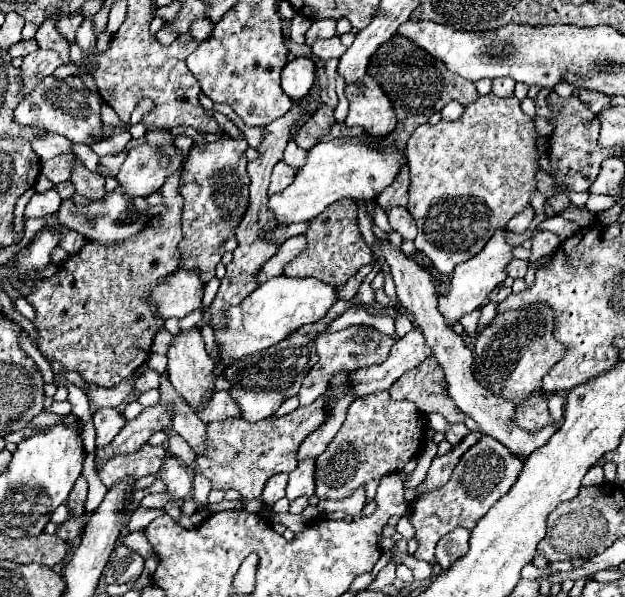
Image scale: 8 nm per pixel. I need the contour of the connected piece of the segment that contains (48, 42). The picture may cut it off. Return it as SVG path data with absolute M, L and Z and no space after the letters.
M46 20L46 22L38 28L38 32L36 32L36 42L38 42L38 46L44 48L44 50L56 50L66 64L70 62L70 56L68 56L70 46L68 46L68 42L58 34L54 20Z

